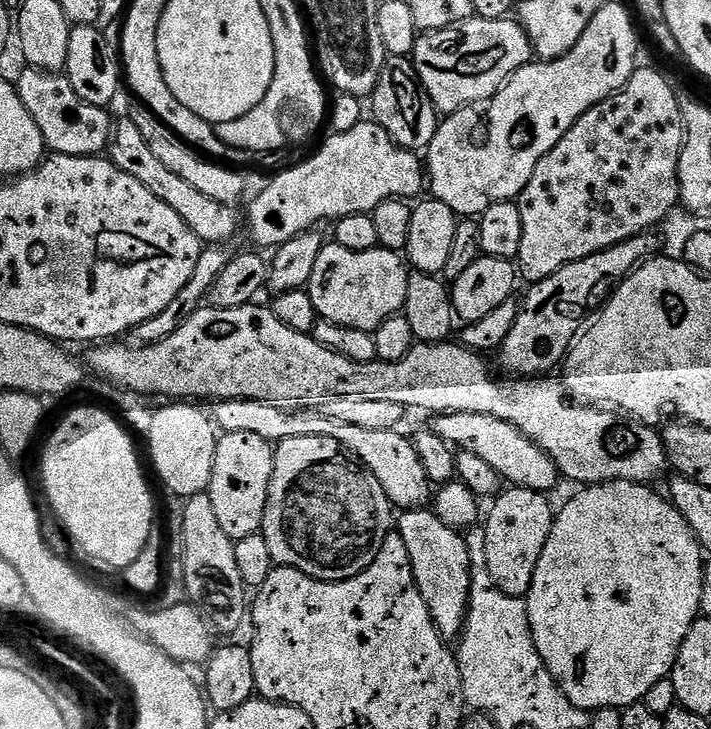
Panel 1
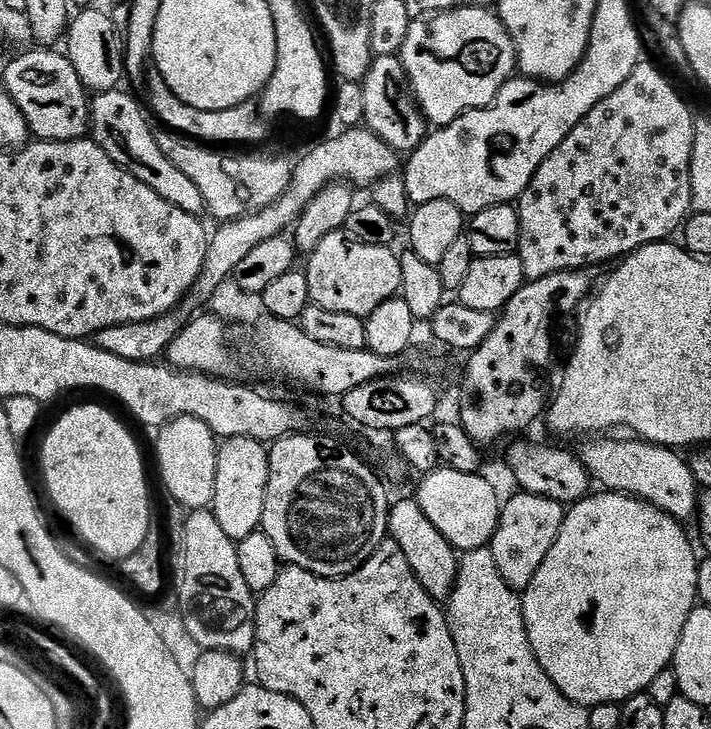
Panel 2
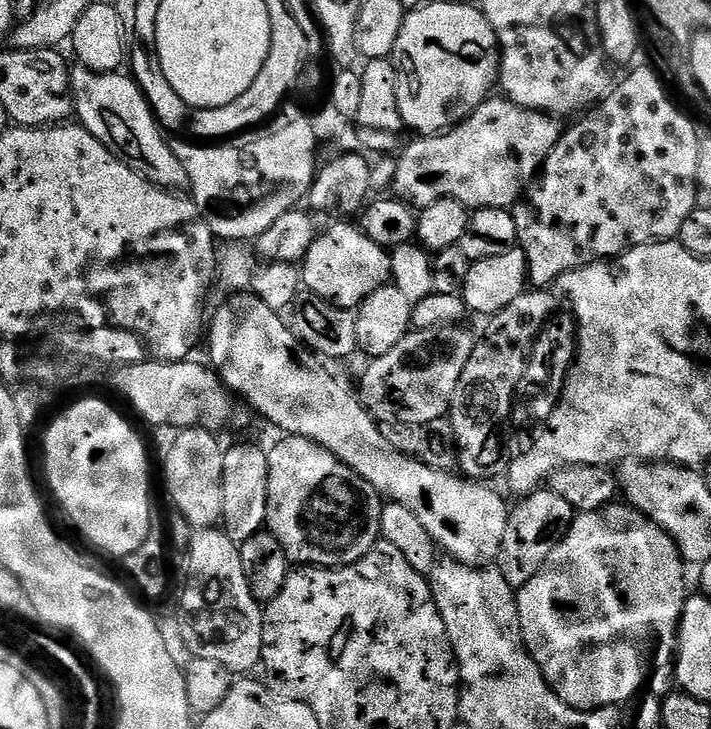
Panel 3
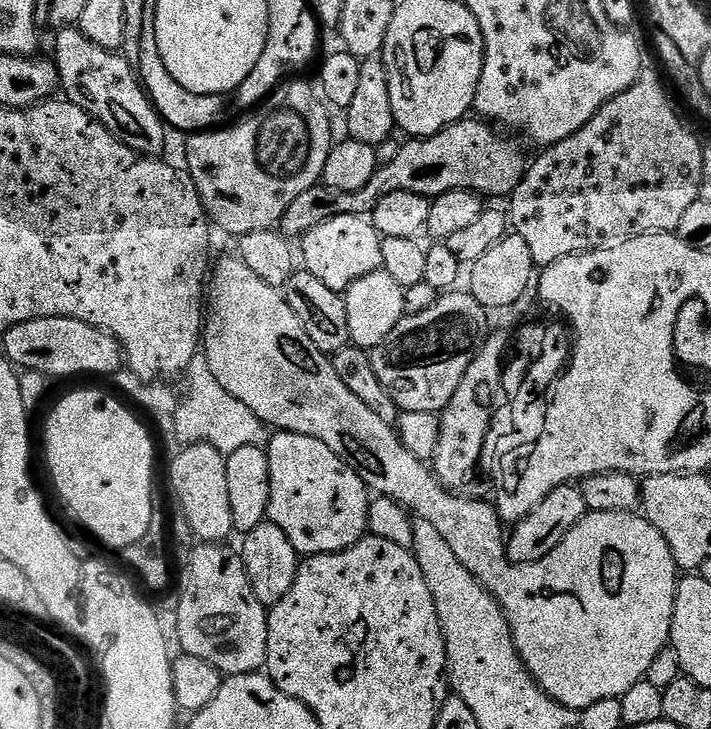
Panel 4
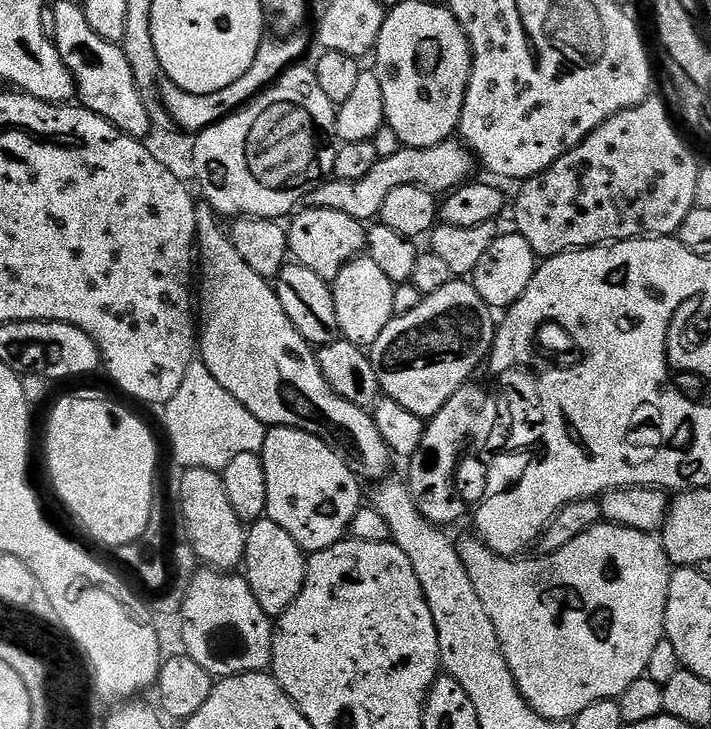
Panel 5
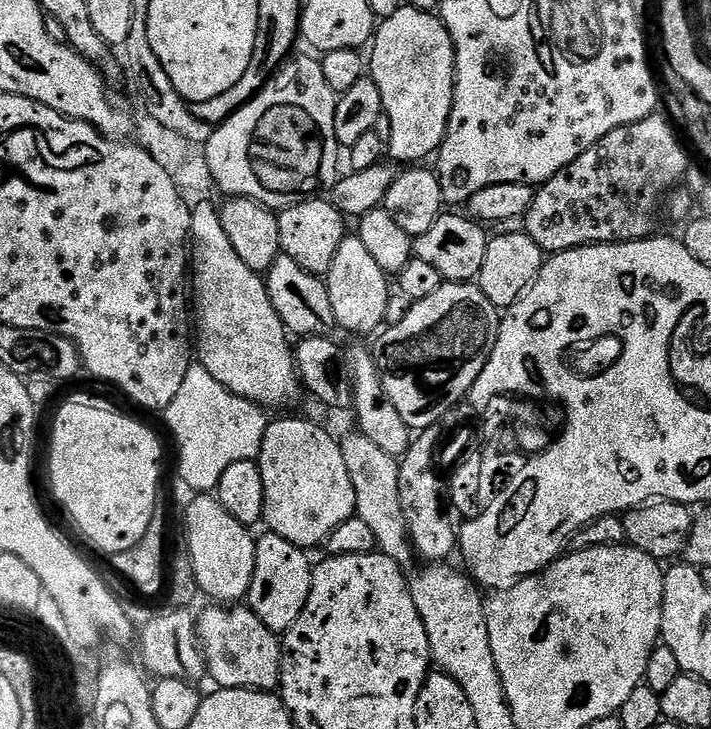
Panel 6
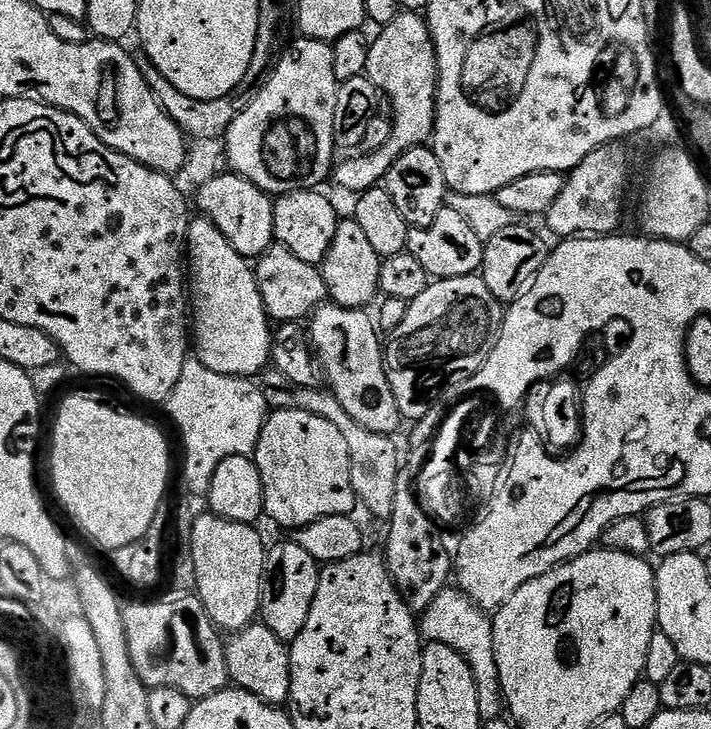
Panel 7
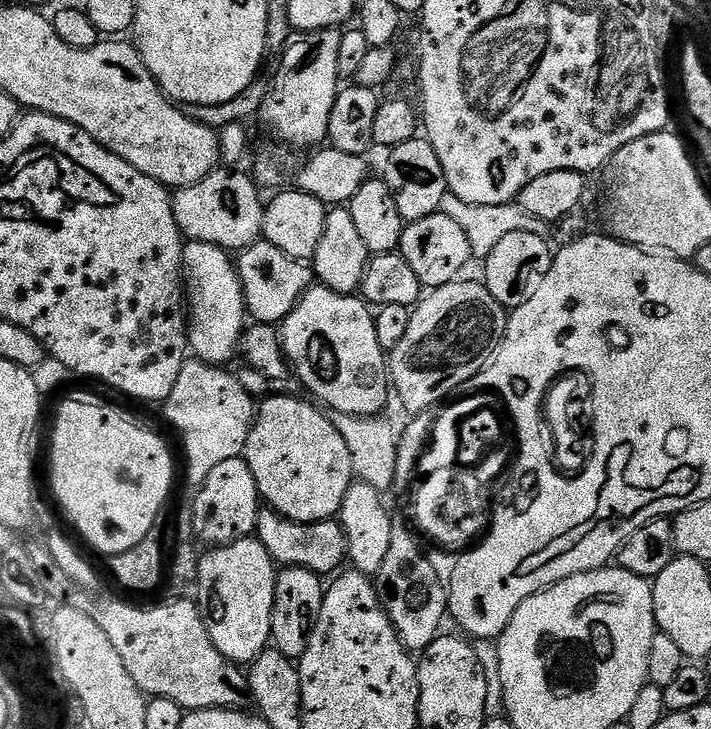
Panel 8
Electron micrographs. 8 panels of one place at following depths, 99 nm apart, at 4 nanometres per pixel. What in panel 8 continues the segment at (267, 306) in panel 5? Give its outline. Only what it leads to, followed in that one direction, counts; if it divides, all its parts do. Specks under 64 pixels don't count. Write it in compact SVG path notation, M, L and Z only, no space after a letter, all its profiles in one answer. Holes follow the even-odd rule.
M188 240L184 246L184 286L186 289L186 315L188 317L188 347L194 353L195 359L210 365L224 366L231 358L232 351L239 349L242 337L246 331L246 309L244 306L244 288L240 284L240 274L225 249Z

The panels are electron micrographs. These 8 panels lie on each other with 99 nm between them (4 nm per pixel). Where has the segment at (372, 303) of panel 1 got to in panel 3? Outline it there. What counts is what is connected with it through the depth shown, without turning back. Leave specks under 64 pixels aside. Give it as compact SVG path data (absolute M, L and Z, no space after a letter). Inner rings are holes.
M336 222L333 228L328 228L317 235L316 240L310 246L308 253L304 255L302 261L302 284L305 289L318 298L326 298L326 302L336 304L339 308L355 310L374 290L384 287L392 278L390 270L390 252L389 249L378 246L378 242L370 242L366 238L364 231L352 222Z

